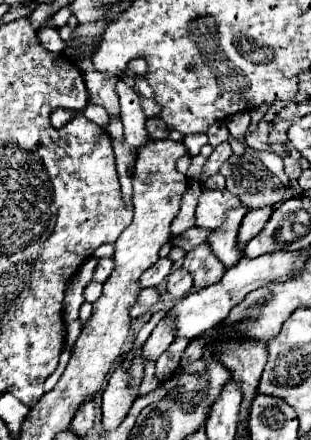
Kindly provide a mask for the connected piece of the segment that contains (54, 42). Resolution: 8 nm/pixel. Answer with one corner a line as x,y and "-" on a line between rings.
41,28
39,40
41,40
43,48
51,50
53,54
61,54
65,50
65,42
59,38
59,32
55,28

